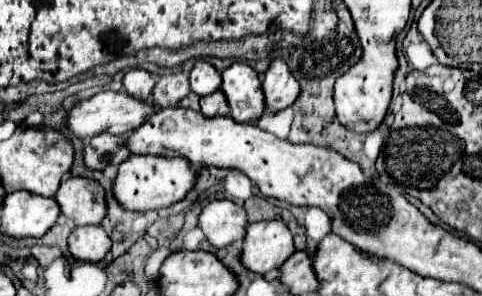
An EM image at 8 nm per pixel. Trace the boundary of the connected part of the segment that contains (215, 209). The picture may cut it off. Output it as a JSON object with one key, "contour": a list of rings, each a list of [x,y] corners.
{"contour":[[[212,200],[200,212],[198,228],[214,248],[224,248],[242,240],[246,230],[246,212],[230,200]]]}

